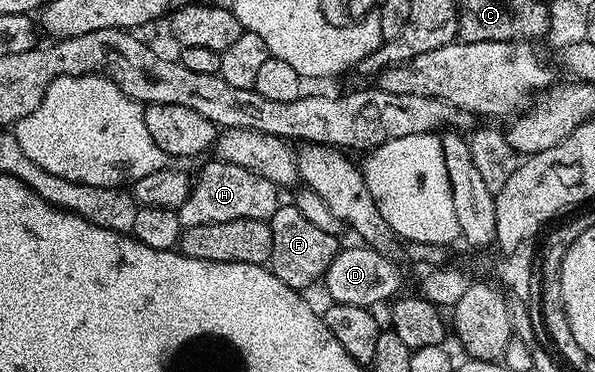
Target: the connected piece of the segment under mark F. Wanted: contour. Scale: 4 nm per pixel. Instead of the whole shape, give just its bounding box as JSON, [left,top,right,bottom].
[268,203,342,290]

